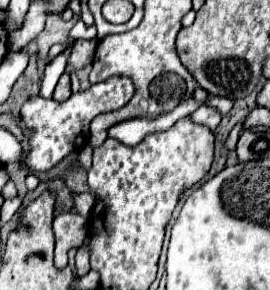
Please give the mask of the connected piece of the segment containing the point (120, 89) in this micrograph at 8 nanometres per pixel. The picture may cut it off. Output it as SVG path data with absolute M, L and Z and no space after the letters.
M111 77L103 83L91 85L87 91L73 93L67 101L59 103L55 99L31 97L21 107L21 119L25 123L31 149L23 157L23 165L31 171L47 171L57 165L71 151L81 149L89 139L89 123L95 115L121 109L131 97L135 89L129 77Z

